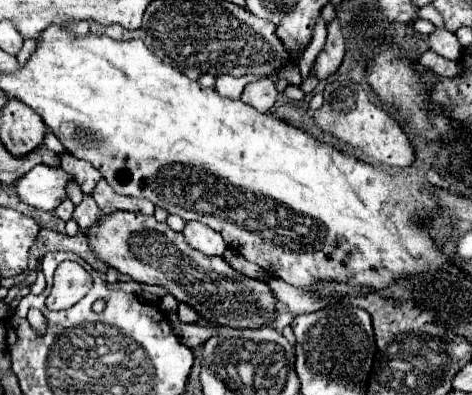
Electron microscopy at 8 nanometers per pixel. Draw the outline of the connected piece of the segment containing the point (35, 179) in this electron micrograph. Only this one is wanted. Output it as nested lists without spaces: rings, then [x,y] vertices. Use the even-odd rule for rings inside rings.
[[[36,165],[26,177],[16,181],[16,191],[24,203],[42,211],[52,211],[68,197],[66,185],[74,181],[76,179],[62,167]]]

